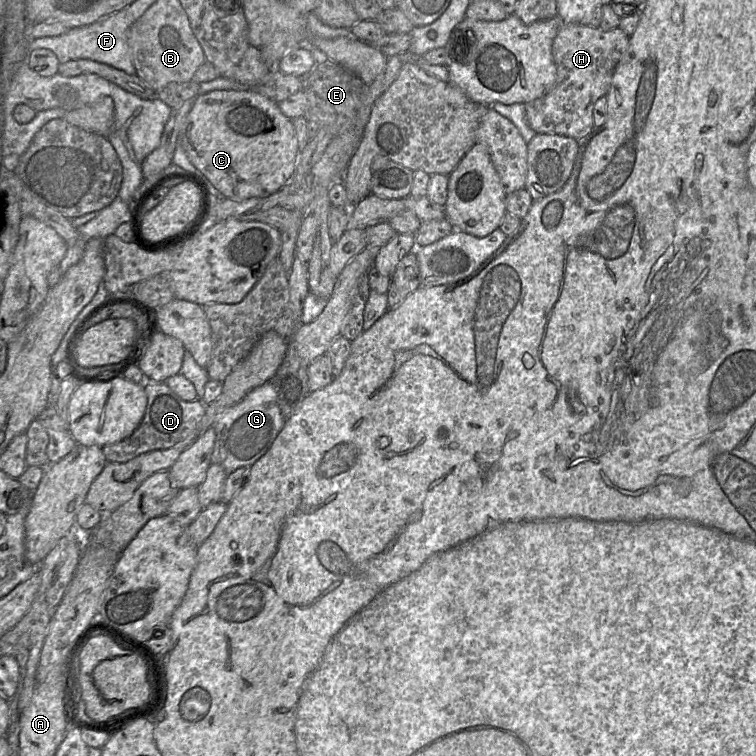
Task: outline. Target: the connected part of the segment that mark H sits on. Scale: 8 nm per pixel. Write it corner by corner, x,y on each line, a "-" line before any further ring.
564,23
556,35
552,54
556,65
556,80
543,96
524,103
528,125
537,134
557,134
582,141
594,129
593,109
596,101
606,96
612,83
615,68
629,44
630,36
622,29
601,30
588,24

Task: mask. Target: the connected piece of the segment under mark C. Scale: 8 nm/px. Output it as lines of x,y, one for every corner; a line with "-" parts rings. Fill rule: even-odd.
215,90
206,94
200,94
194,99
194,104
187,115
178,136
178,143
184,149
190,162
203,174
214,186
220,197
234,201
242,201
250,198
265,198
281,190
291,179
299,158
300,148
296,137
292,120
286,117
280,110
278,103
259,94
255,90

